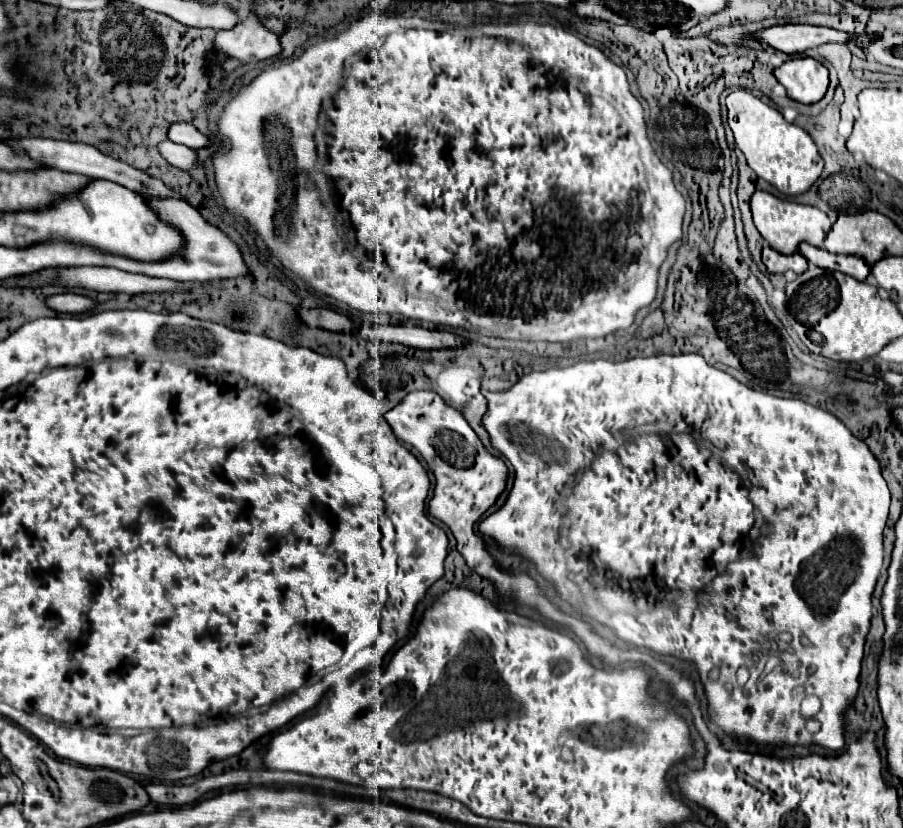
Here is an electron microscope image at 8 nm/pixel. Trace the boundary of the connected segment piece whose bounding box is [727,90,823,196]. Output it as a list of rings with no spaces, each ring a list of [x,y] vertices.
[[[737,90],[727,96],[727,124],[733,130],[735,146],[745,154],[751,170],[775,186],[781,194],[797,196],[807,192],[819,178],[823,170],[823,158],[819,156],[811,136],[803,128],[789,124],[781,112],[763,104],[753,94]]]

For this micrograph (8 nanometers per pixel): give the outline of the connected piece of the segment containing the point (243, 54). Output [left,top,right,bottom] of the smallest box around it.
[213,14,281,62]

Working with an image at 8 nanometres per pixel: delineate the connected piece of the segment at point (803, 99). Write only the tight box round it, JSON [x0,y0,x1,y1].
[775,56,829,104]

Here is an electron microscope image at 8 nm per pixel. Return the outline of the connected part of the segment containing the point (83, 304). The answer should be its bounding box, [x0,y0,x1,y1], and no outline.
[47,294,97,314]

